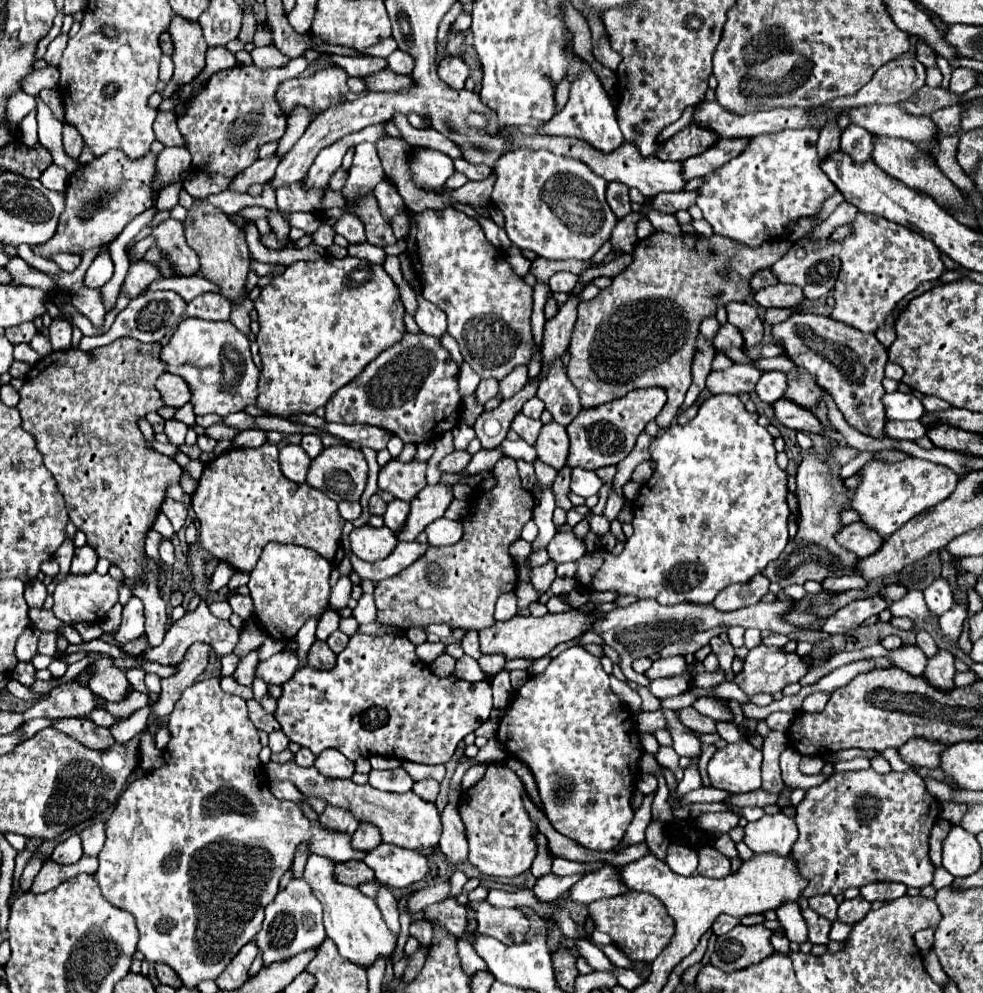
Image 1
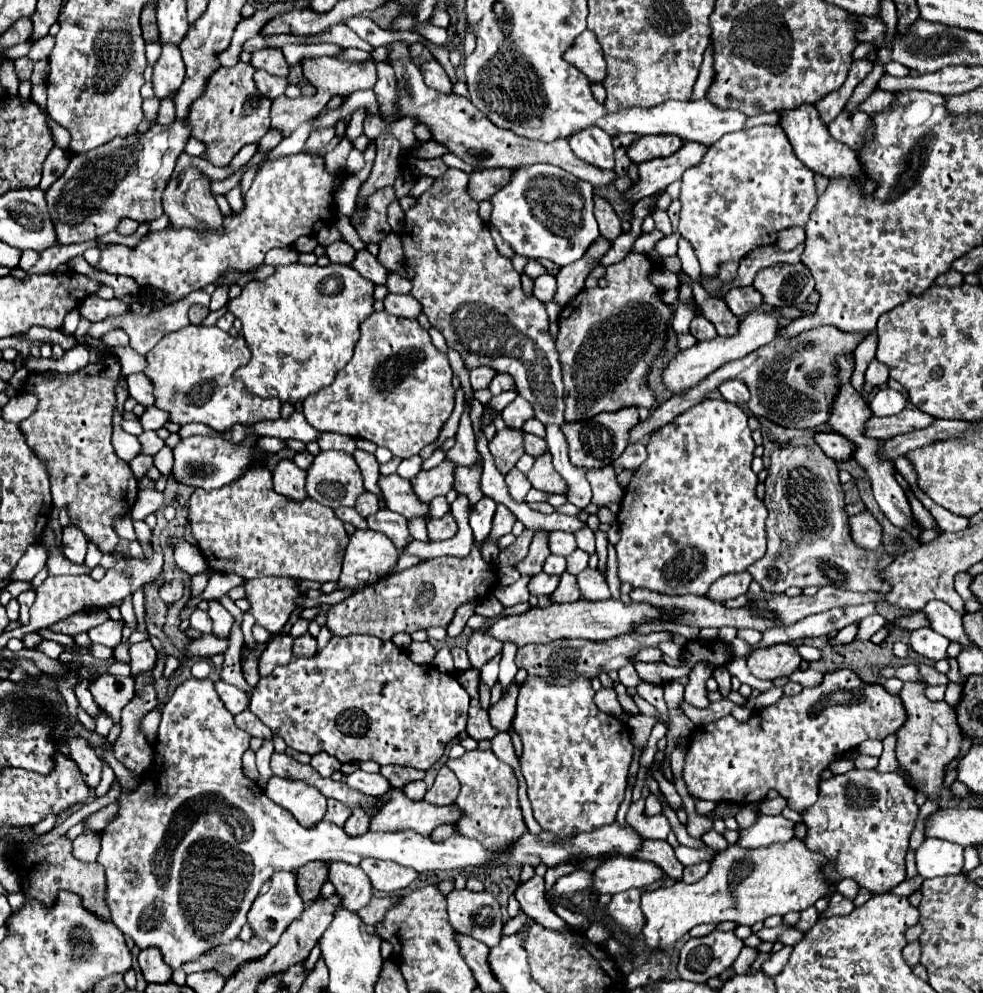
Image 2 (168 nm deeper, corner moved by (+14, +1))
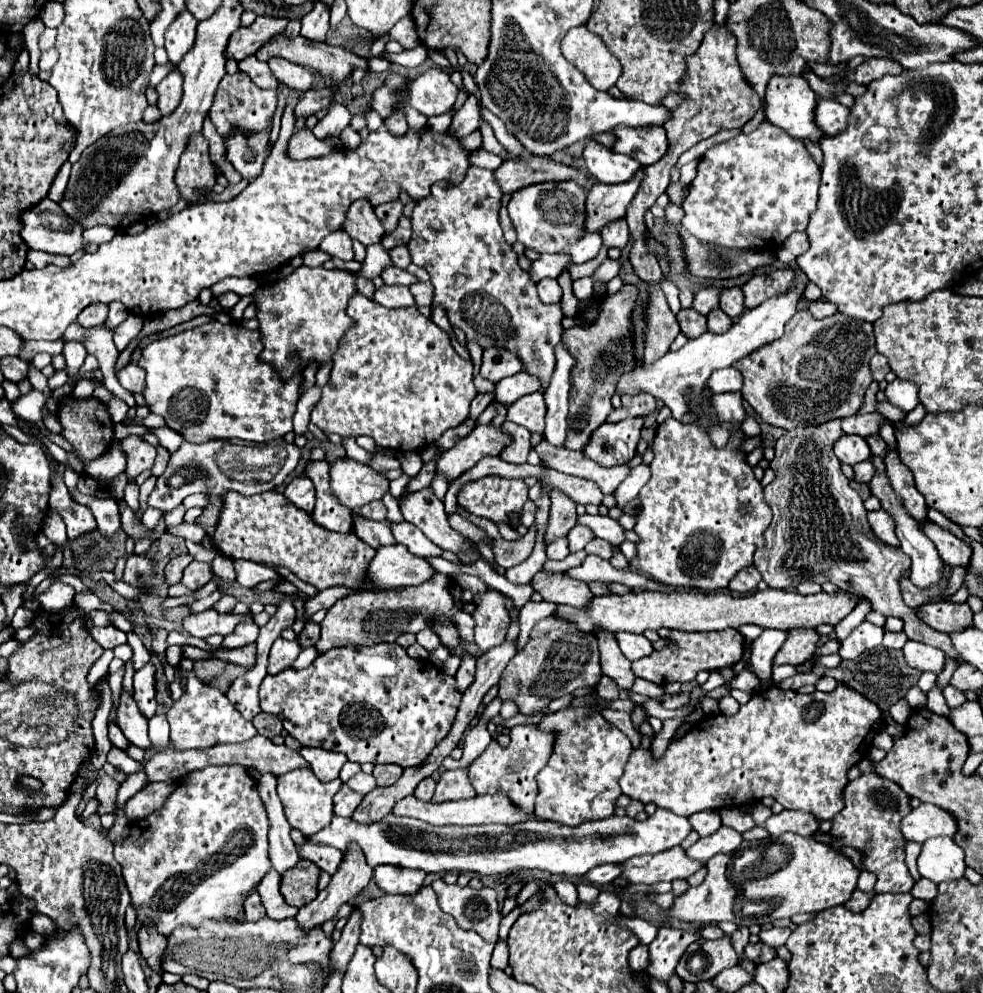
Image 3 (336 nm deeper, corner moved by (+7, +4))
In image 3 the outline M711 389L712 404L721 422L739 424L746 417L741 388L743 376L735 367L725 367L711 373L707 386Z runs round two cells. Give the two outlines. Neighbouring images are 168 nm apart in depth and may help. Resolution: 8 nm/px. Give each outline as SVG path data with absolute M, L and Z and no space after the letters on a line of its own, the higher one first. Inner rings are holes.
M725 367L711 373L707 386L713 394L741 392L743 376L735 367Z
M729 392L712 395L712 404L717 418L721 422L739 424L746 417L741 392Z

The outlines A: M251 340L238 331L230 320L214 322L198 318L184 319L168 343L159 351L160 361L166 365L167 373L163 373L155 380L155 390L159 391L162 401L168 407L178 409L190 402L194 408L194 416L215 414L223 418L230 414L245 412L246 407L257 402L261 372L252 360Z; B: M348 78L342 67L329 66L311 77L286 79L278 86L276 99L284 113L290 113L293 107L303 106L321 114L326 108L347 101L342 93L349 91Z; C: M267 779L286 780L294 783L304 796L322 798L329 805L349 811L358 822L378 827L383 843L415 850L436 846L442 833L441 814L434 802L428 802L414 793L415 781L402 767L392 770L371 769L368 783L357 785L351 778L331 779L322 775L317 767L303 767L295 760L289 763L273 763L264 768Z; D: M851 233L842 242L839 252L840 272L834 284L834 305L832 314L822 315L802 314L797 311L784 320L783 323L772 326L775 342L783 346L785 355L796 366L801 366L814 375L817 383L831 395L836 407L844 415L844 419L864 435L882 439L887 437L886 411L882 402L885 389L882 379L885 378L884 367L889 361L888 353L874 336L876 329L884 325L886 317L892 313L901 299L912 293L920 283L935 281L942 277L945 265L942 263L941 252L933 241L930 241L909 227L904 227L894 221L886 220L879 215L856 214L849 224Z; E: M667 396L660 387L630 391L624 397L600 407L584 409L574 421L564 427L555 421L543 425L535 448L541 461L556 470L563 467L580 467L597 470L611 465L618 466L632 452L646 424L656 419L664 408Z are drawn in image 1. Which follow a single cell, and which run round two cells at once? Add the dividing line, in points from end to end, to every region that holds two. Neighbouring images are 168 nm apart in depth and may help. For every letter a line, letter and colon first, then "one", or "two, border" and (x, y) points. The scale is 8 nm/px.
A: two, border (167, 373), (176, 374), (186, 384), (189, 401)
B: one
C: two, border (368, 784), (379, 790), (389, 792), (412, 790)
D: two, border (828, 316), (855, 329), (873, 334)
E: two, border (567, 427), (566, 432), (569, 442), (567, 465)

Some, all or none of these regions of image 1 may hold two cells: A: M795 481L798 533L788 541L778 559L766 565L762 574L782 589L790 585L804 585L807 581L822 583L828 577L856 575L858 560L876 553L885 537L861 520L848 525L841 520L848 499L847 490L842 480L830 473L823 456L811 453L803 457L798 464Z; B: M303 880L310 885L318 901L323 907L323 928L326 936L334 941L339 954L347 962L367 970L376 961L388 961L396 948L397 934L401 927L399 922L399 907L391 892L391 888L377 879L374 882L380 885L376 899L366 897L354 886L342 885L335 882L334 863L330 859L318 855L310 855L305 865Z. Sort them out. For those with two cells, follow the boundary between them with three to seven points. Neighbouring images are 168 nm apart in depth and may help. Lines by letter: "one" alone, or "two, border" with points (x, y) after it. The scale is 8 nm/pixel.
A: two, border (845, 525), (835, 535), (835, 538), (859, 558)
B: two, border (375, 899), (375, 905), (383, 921), (397, 933)

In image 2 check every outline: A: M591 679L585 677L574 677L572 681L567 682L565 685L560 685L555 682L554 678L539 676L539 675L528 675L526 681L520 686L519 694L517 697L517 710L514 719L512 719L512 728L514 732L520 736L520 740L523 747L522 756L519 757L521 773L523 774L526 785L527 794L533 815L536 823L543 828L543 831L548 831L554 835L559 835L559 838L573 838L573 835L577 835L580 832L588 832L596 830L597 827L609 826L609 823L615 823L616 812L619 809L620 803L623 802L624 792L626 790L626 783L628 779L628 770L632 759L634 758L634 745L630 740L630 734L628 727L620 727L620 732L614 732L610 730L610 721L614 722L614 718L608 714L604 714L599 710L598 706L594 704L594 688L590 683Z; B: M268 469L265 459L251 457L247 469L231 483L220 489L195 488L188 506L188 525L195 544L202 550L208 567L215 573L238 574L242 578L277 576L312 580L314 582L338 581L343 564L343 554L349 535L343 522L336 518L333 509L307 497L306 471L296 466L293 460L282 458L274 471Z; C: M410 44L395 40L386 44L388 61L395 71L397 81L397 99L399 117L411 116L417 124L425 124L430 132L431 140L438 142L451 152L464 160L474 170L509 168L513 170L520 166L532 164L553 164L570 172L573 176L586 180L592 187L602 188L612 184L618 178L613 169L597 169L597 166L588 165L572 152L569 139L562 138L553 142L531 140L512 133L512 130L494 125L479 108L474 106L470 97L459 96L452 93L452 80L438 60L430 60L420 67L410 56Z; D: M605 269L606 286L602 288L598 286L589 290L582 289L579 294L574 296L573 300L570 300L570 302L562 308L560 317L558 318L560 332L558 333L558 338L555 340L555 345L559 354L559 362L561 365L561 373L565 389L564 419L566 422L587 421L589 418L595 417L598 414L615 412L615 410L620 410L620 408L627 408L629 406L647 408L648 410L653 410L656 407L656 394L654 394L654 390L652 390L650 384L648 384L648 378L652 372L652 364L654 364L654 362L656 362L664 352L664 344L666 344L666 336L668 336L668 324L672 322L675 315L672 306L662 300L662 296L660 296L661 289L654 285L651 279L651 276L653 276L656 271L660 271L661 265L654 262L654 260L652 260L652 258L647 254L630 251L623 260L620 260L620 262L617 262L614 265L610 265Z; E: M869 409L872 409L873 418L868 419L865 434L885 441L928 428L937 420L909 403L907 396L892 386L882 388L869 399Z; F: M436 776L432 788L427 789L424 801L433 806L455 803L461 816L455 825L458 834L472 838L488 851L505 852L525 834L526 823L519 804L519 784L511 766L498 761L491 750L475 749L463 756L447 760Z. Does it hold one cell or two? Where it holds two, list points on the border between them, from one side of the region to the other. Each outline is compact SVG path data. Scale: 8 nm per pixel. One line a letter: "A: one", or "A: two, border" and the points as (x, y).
A: one
B: two, border (272, 473), (272, 487), (278, 493), (293, 500), (301, 500), (306, 497)
C: two, border (419, 67), (423, 80), (430, 87), (444, 93), (451, 93)
D: one
E: two, border (908, 402), (903, 410), (898, 413), (873, 416)
F: two, border (444, 765), (455, 775), (459, 783), (459, 792), (454, 800), (455, 802)

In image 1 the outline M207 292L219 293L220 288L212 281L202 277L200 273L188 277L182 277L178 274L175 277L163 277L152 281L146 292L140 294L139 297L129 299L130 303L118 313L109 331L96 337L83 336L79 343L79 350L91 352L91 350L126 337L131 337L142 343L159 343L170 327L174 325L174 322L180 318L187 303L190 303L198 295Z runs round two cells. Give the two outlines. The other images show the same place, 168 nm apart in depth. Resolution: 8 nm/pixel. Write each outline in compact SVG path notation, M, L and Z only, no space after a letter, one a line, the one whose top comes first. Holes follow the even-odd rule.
M195 273L195 275L188 277L182 277L179 274L175 277L163 277L152 281L152 283L148 285L146 292L158 290L175 291L180 297L183 297L186 304L190 303L192 299L198 297L200 294L220 292L218 285L202 277L200 273Z
M171 290L143 292L139 297L129 300L130 303L123 311L118 313L109 331L96 337L83 336L79 343L79 350L91 352L91 350L109 345L109 343L113 343L117 339L126 337L131 337L142 343L159 343L170 327L174 325L174 322L180 318L187 306L183 297Z

